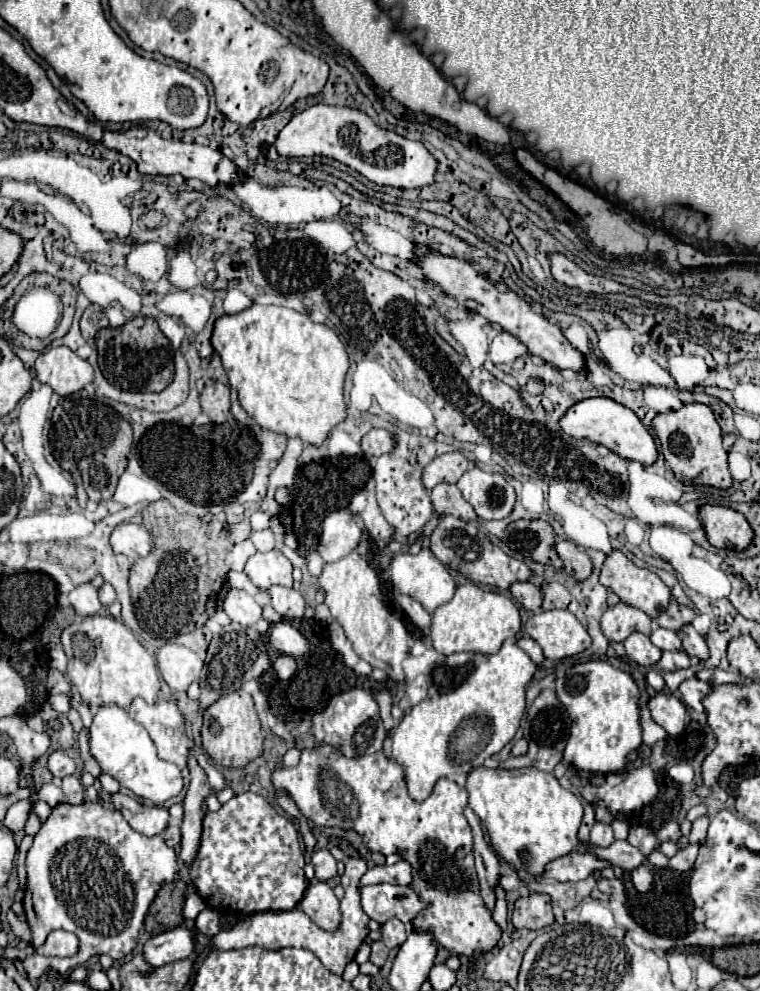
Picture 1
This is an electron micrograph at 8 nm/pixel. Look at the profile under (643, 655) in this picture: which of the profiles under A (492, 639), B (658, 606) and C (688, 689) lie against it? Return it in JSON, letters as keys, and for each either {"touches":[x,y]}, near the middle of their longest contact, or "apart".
{"A":"apart","B":"apart","C":"apart"}

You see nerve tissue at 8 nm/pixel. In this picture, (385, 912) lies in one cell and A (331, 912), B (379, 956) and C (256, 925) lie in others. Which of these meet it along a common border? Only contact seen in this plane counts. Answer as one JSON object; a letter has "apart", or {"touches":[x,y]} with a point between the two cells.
{"A":"apart","B":"apart","C":{"touches":[362,907]}}

